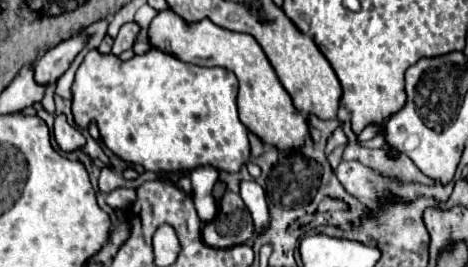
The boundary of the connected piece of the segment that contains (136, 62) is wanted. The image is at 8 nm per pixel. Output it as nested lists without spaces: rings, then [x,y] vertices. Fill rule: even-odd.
[[[151,48],[149,52],[145,52],[143,56],[133,56],[131,60],[127,62],[121,62],[117,56],[113,54],[99,54],[97,50],[91,50],[83,64],[79,66],[77,74],[75,74],[75,82],[73,82],[73,116],[75,116],[75,122],[85,128],[89,126],[91,122],[97,122],[99,126],[99,132],[101,132],[101,138],[105,142],[105,146],[119,158],[123,158],[125,162],[129,164],[141,164],[145,170],[151,170],[151,172],[185,172],[185,170],[193,170],[193,168],[199,168],[199,166],[215,166],[217,170],[227,170],[227,172],[237,172],[247,160],[249,160],[249,140],[247,140],[247,128],[241,124],[239,120],[239,114],[237,114],[237,78],[233,72],[225,70],[225,68],[219,68],[219,66],[211,66],[211,68],[205,68],[205,66],[195,66],[195,64],[185,64],[169,54],[163,54],[161,50],[157,48]]]

